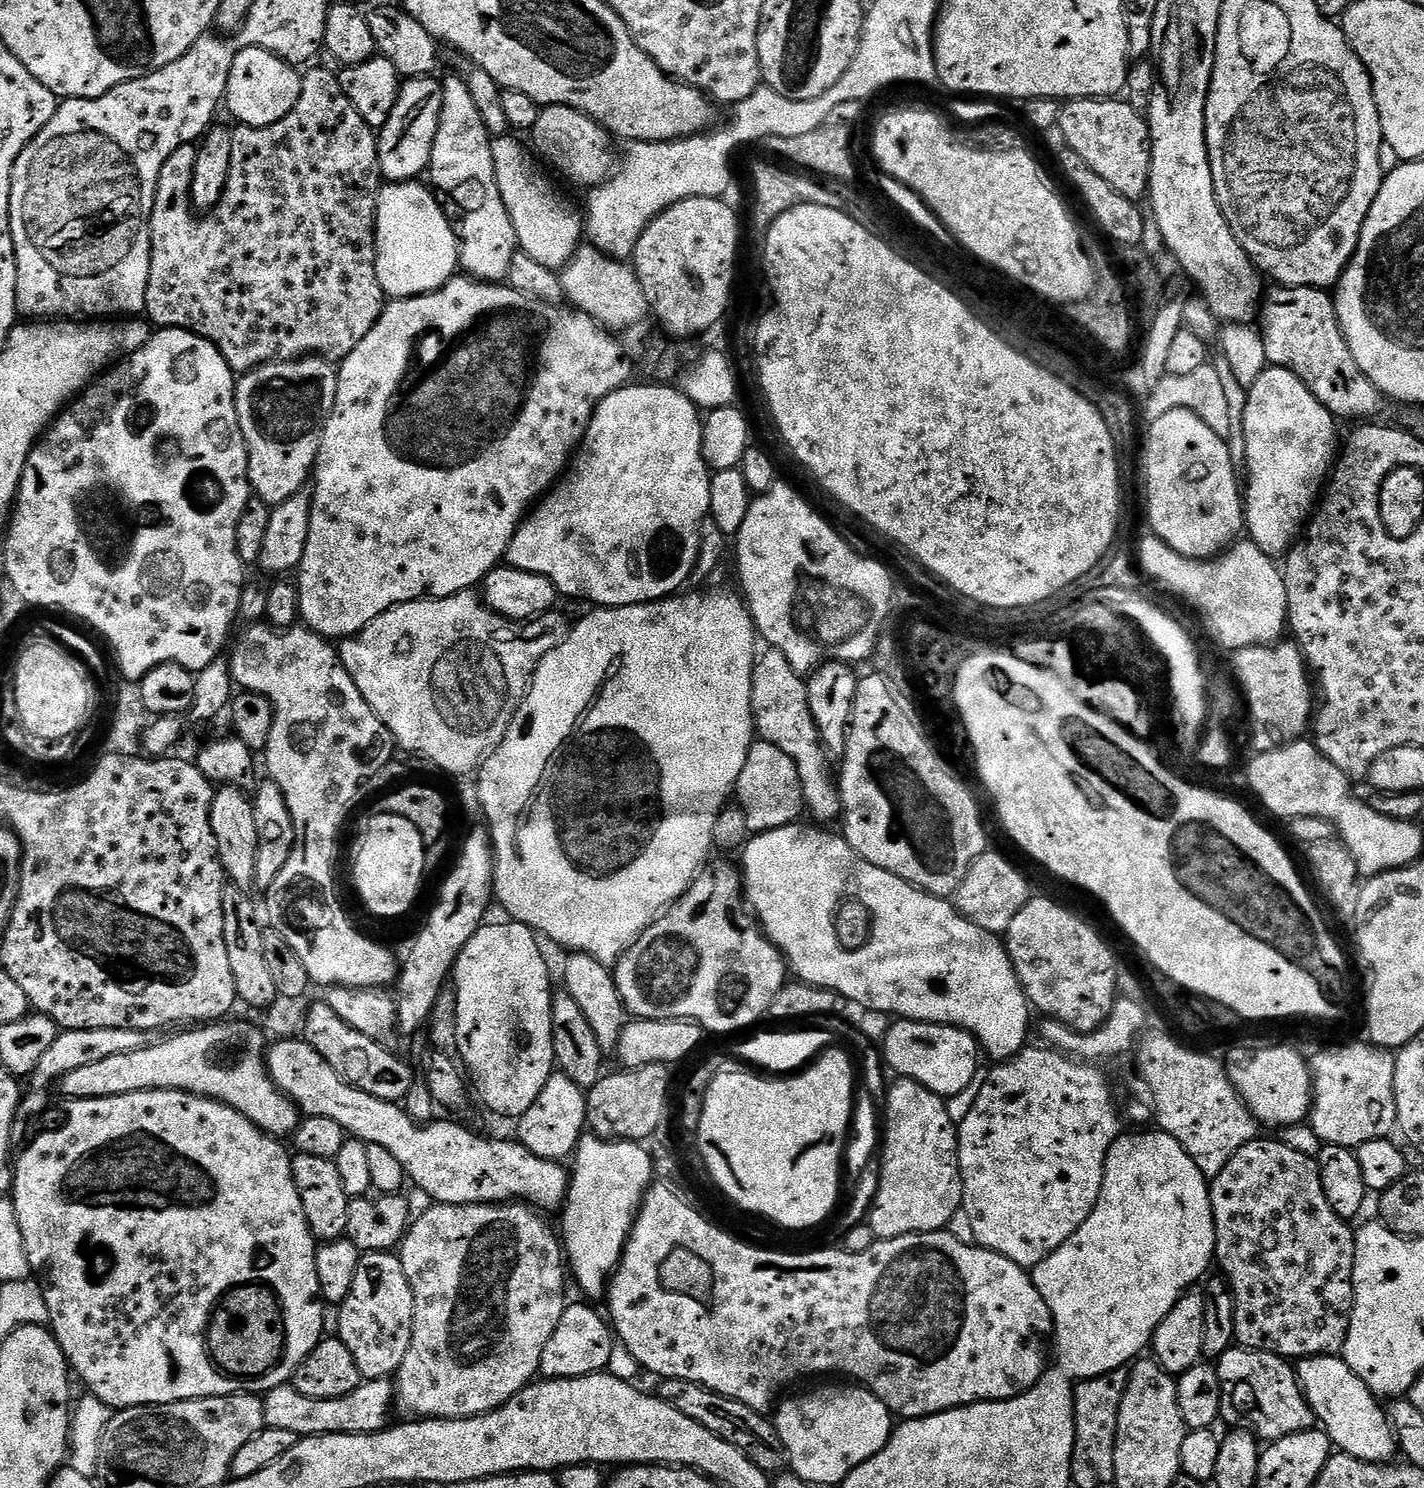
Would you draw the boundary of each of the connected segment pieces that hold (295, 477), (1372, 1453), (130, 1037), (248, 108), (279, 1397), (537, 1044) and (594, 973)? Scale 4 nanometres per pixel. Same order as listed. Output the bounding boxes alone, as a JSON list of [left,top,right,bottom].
[[236,354,337,506],[1295,1356,1397,1464],[12,1028,149,1145],[226,48,301,128],[263,1379,394,1438],[454,923,556,1118],[563,952,630,1057]]

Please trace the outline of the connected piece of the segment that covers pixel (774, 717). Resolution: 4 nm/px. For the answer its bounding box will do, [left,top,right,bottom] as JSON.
[752,648,842,820]

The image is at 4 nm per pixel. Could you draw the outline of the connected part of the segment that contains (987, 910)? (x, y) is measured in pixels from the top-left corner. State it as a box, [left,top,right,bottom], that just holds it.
[954,850,1030,934]

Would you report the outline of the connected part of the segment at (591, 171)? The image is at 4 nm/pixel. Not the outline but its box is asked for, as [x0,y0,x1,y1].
[530,104,618,190]

